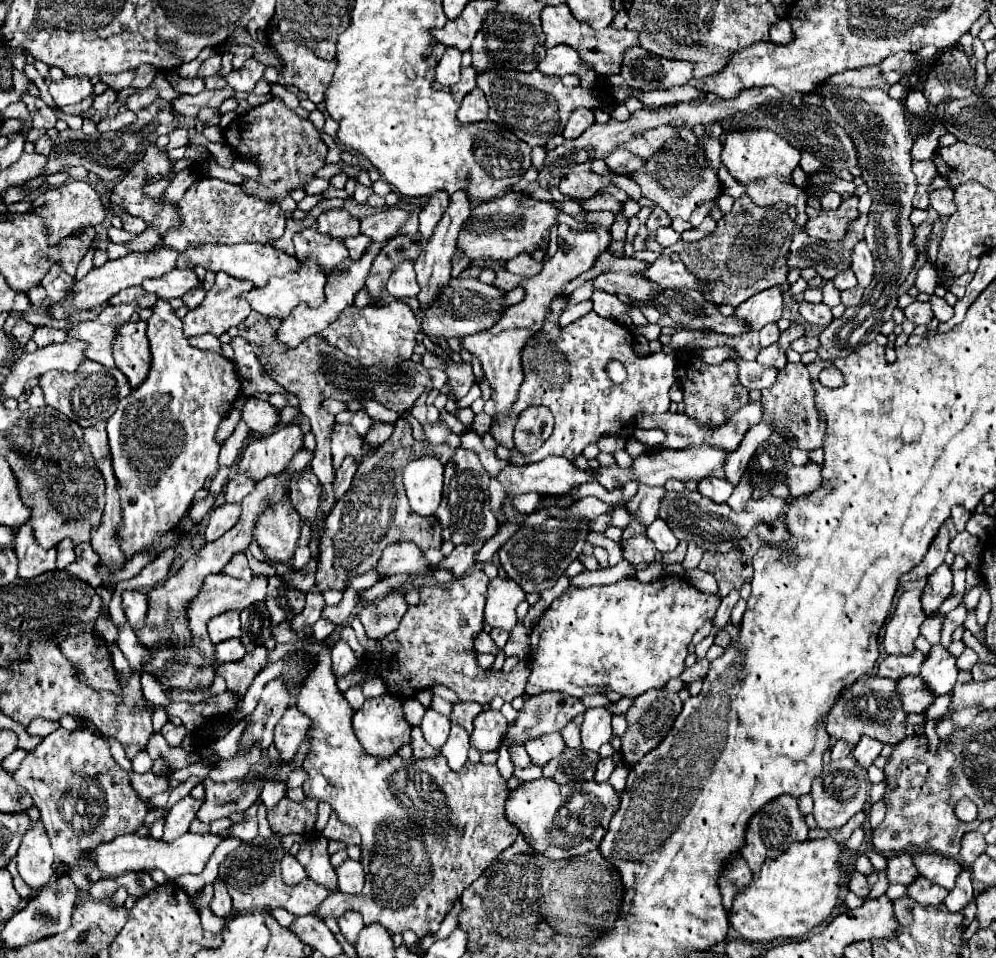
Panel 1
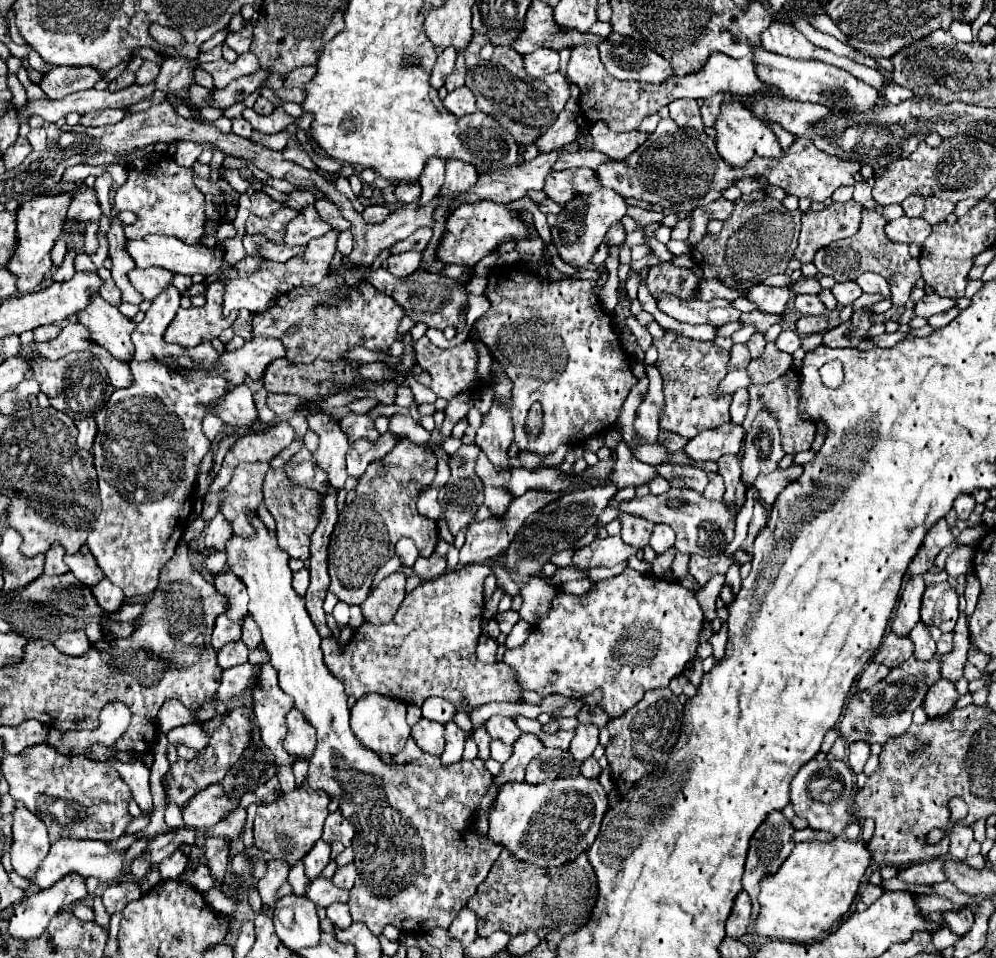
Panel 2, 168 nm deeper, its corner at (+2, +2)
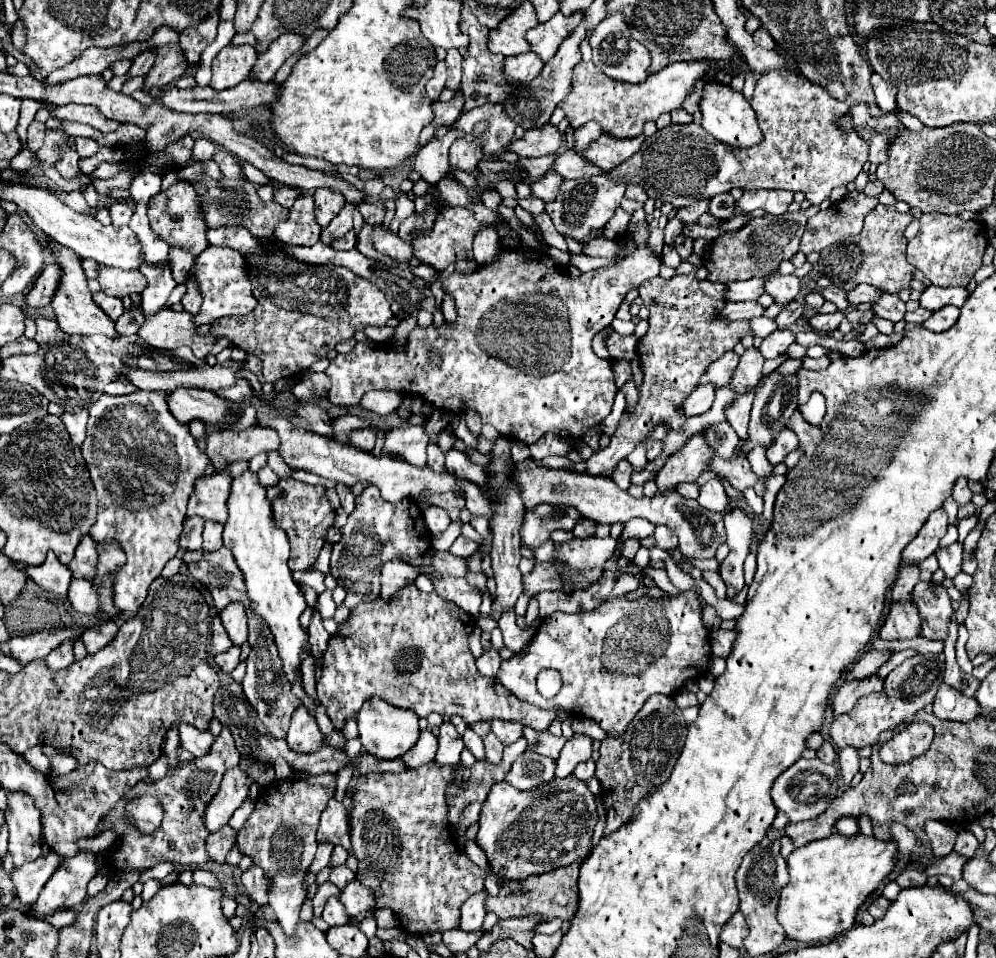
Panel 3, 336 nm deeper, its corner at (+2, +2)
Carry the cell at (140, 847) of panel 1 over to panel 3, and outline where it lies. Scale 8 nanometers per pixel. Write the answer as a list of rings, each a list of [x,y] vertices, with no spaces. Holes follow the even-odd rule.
[[[49,849],[47,855],[41,855],[35,863],[25,863],[23,867],[15,867],[11,873],[11,879],[17,889],[17,897],[25,905],[33,905],[43,891],[47,879],[57,871],[57,867],[63,863],[63,855]]]

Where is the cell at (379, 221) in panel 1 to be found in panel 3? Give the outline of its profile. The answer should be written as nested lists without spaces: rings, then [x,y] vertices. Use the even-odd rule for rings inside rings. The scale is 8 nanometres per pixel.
[[[375,201],[375,203],[361,203],[359,205],[359,213],[363,215],[363,219],[371,225],[381,225],[383,217],[385,217],[385,205],[383,201]]]

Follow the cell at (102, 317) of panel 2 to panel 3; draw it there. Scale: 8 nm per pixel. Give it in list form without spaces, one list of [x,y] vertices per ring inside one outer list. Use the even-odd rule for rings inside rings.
[[[51,239],[51,243],[53,243],[53,249],[55,249],[55,253],[57,253],[59,265],[61,265],[61,269],[63,269],[63,279],[61,279],[61,283],[59,283],[59,289],[57,289],[55,295],[53,295],[53,301],[51,301],[53,311],[55,311],[55,317],[57,317],[57,321],[59,321],[59,327],[61,327],[67,335],[95,335],[95,333],[101,333],[101,335],[107,335],[107,337],[111,337],[111,339],[121,337],[121,335],[115,331],[115,321],[113,321],[99,305],[93,303],[91,291],[89,291],[89,287],[87,287],[85,271],[81,269],[81,259],[79,259],[71,249],[67,249],[67,247],[59,245],[59,243],[55,243],[53,239]]]

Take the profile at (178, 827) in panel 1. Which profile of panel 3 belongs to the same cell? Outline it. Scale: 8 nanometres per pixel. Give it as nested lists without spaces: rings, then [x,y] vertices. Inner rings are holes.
[[[237,767],[223,775],[217,795],[211,799],[203,813],[203,823],[211,833],[219,831],[223,825],[229,823],[233,811],[241,807],[241,803],[247,799],[251,783],[253,779],[247,779],[247,775],[243,775],[243,771],[239,771]]]

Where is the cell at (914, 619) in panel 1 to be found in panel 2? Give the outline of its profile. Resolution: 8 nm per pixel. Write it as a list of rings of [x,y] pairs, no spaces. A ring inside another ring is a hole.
[[[915,575],[915,577],[907,579],[907,583],[905,583],[901,595],[899,595],[895,621],[893,621],[893,627],[891,627],[895,635],[907,637],[907,633],[919,621],[919,607],[921,607],[923,591],[925,591],[923,575]]]

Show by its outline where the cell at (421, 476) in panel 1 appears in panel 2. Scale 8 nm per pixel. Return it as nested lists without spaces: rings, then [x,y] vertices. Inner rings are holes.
[[[427,489],[427,491],[423,491],[423,493],[417,497],[417,509],[419,509],[421,515],[439,521],[441,515],[443,515],[443,509],[441,509],[441,505],[439,505],[439,501],[437,501],[437,489]]]

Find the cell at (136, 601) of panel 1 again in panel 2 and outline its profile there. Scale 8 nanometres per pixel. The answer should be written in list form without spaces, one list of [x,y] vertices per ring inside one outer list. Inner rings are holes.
[[[103,579],[97,585],[87,587],[87,589],[91,591],[91,595],[95,595],[95,601],[107,613],[115,613],[123,605],[123,599],[125,599],[123,591],[119,591],[119,587],[115,587],[115,585],[111,585],[109,579]]]

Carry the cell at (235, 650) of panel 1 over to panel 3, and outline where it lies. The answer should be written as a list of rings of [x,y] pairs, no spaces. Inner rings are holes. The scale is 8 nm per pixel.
[[[235,645],[235,647],[231,647],[229,651],[215,655],[215,663],[219,665],[219,669],[221,669],[223,673],[231,673],[231,671],[239,665],[239,655],[241,655],[241,649]]]

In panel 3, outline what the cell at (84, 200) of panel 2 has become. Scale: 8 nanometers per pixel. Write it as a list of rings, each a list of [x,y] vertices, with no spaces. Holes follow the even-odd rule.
[[[67,151],[67,155],[63,155],[63,159],[59,159],[59,163],[55,165],[55,169],[59,171],[59,175],[65,181],[75,181],[81,175],[77,151]]]

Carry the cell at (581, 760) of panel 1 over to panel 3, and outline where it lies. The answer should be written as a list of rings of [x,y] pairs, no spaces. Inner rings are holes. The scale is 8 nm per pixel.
[[[535,751],[523,753],[507,773],[507,783],[517,789],[533,789],[555,777],[555,759]]]

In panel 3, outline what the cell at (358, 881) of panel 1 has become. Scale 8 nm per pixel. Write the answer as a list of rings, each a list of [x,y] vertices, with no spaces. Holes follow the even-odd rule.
[[[339,865],[339,867],[333,867],[331,869],[331,877],[329,881],[335,883],[339,889],[343,889],[347,883],[351,883],[355,879],[355,873],[347,867],[347,865]]]

